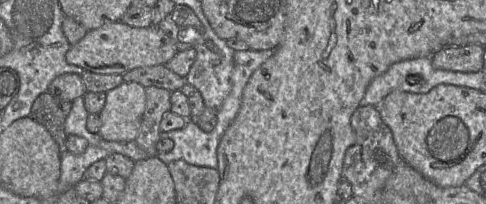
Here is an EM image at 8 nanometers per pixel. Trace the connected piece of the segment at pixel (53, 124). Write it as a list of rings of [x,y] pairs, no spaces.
[[[48,92],[40,94],[31,106],[29,117],[44,126],[56,141],[61,151],[65,151],[65,122],[72,108],[72,102],[61,100]]]

